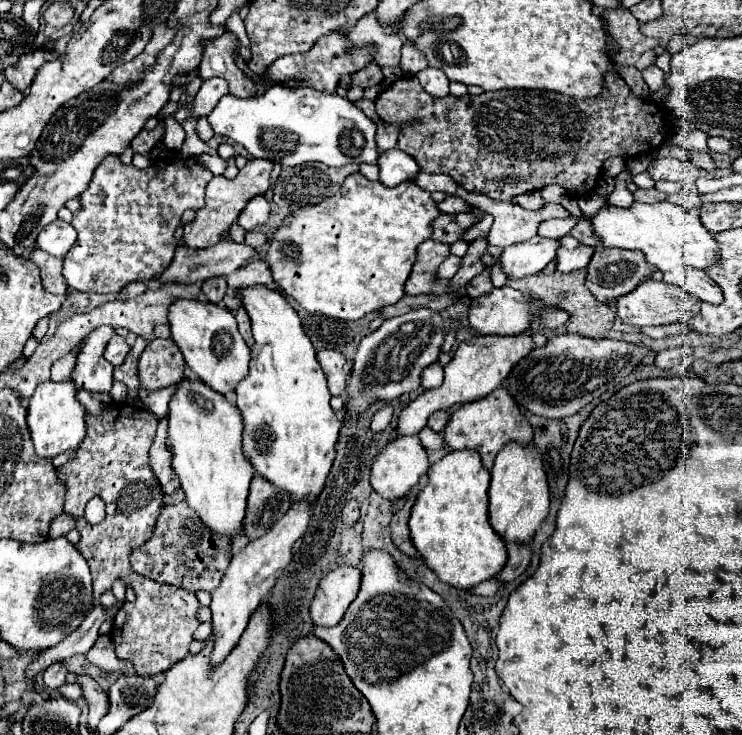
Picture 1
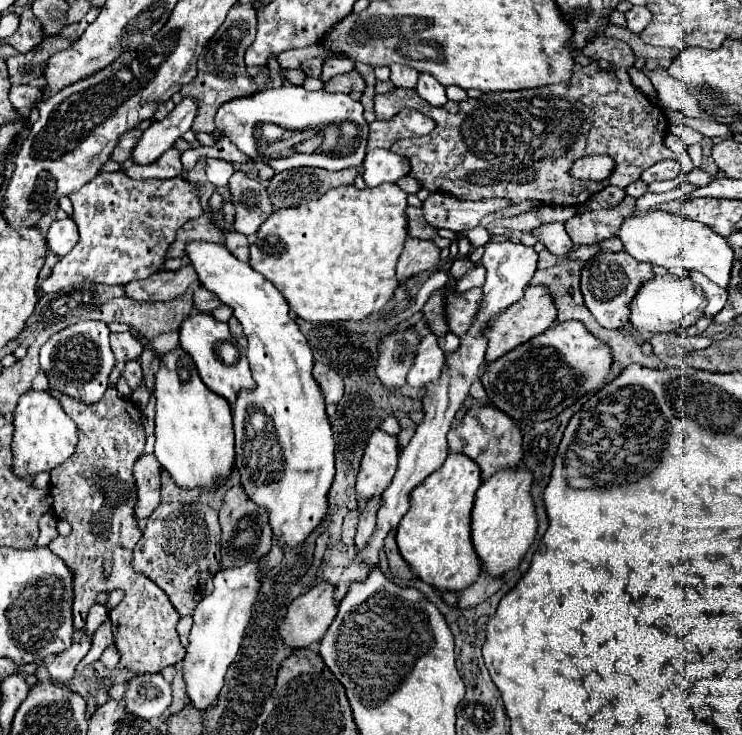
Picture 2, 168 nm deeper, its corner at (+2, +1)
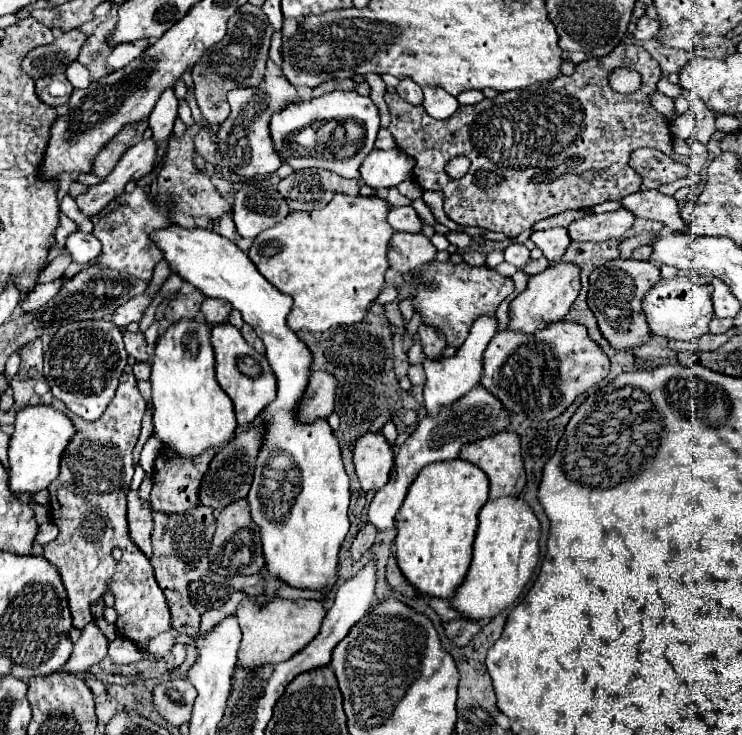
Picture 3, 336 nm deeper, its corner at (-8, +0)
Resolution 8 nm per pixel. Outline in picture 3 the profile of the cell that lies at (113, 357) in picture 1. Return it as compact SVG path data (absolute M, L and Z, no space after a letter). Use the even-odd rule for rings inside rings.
M126 332L124 334L124 344L126 344L126 352L138 360L138 362L148 362L148 346L146 346L146 338L142 332Z

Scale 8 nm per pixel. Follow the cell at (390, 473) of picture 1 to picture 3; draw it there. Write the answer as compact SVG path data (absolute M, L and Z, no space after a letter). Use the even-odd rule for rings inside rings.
M366 432L352 446L352 462L354 462L354 472L358 476L360 488L364 492L380 490L388 482L394 464L394 454L384 434Z

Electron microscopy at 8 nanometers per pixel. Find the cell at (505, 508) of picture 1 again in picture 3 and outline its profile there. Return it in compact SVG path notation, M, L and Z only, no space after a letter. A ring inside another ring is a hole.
M506 496L486 502L478 514L478 532L472 548L472 564L450 598L450 606L466 620L488 622L514 604L528 584L538 562L540 522L522 498Z

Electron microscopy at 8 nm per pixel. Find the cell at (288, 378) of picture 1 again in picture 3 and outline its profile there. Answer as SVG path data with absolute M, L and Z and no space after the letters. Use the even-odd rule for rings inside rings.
M172 224L154 232L152 240L174 274L198 288L204 296L230 302L232 308L242 314L242 320L254 326L254 332L266 346L268 362L278 378L278 396L264 410L268 428L248 494L250 518L260 528L268 574L282 580L286 586L326 594L338 580L338 552L350 530L350 492L340 448L328 422L296 424L296 404L308 384L312 354L286 326L292 300L264 280L246 252L214 230L186 230Z

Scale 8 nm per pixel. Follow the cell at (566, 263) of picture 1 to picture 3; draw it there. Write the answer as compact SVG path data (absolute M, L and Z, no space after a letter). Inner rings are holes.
M550 228L542 232L532 232L530 240L544 252L544 256L552 262L564 254L570 244L570 236L566 228Z

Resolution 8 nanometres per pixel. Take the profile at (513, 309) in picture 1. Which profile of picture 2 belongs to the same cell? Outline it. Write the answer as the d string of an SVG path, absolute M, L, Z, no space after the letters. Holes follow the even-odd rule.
M470 289L462 295L456 295L454 291L446 293L446 311L448 311L450 331L456 333L458 337L466 335L466 331L470 329L470 323L474 323L480 303L482 303L482 289Z

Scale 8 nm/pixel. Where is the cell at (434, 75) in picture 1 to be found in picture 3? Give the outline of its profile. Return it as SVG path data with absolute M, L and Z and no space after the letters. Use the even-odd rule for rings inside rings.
M426 86L422 106L428 112L428 116L432 116L436 120L446 120L448 116L452 116L456 112L458 100L454 96L450 96L446 90L442 90L440 86Z

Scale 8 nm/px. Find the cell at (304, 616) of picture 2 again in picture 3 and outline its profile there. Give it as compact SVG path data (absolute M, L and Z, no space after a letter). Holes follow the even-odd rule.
M244 598L234 614L242 628L242 644L238 652L236 666L256 670L264 664L280 664L300 652L320 630L326 616L322 600L272 600L266 604L256 604L254 598Z

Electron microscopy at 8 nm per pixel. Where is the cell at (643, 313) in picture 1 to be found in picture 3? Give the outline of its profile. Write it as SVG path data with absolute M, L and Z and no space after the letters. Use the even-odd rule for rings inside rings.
M674 276L654 284L652 290L644 296L642 308L652 334L664 336L668 340L698 340L708 334L708 324L714 318L712 288L710 284L690 276Z

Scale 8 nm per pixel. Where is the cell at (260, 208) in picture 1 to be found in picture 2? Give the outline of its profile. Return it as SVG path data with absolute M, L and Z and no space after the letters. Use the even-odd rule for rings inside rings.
M236 171L230 177L230 201L236 207L234 229L242 235L256 233L258 227L272 215L272 203L266 189L242 171Z

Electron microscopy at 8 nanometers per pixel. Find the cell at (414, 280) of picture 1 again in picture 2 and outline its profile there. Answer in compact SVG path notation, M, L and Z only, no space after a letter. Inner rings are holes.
M408 237L404 251L398 259L396 277L398 281L406 281L408 277L416 273L434 269L438 263L440 263L440 249L436 247L434 241L422 241L422 239Z

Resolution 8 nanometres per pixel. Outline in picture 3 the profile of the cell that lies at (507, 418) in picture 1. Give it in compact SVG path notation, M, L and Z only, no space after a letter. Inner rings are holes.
M504 430L496 436L484 438L474 444L466 444L462 448L460 458L478 466L488 476L488 480L490 480L488 498L490 500L496 500L502 496L520 496L522 490L526 488L526 472L524 472L524 462L522 462L522 454L520 454L520 438L510 430Z

